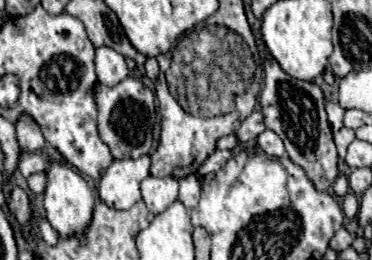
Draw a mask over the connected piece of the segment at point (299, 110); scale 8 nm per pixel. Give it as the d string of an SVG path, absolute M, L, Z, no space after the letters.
M268 57L264 63L264 89L260 93L260 105L264 125L284 141L290 159L306 171L316 189L328 191L338 175L338 153L326 117L326 101L322 89L316 83L286 75L280 65L272 57Z

